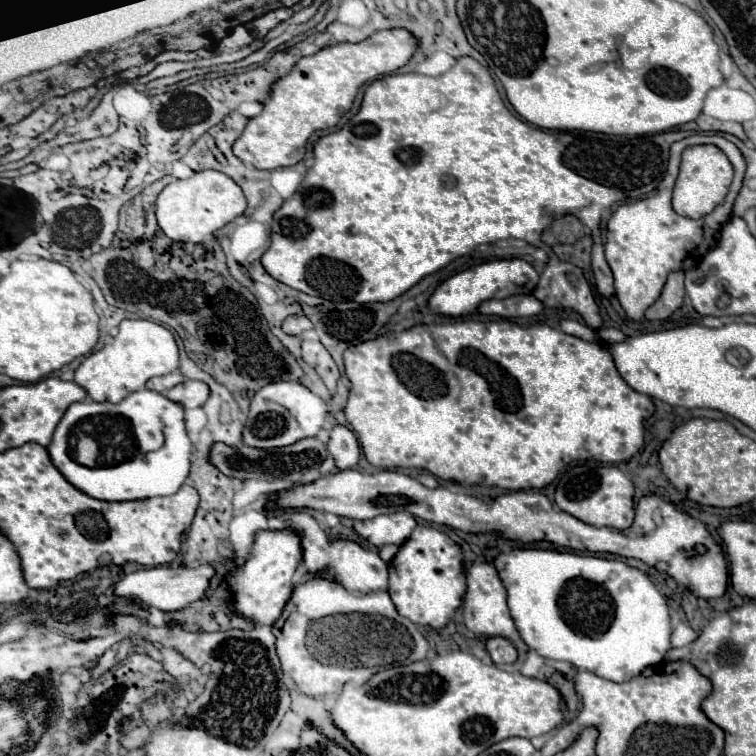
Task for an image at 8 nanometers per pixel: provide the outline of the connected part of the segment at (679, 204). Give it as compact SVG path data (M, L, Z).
M691 145L683 151L679 177L673 191L673 209L675 213L689 217L689 219L701 219L709 213L713 213L725 199L727 189L731 185L733 171L727 155L715 145Z

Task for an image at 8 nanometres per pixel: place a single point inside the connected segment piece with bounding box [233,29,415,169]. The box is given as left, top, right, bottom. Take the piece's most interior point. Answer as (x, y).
(314, 95)

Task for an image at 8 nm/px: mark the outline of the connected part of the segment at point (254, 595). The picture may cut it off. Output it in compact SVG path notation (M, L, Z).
M289 529L259 531L255 537L251 557L241 567L237 567L237 571L231 573L227 579L235 593L233 611L257 623L273 625L279 619L287 599L291 597L291 577L299 565L301 565L301 545L297 533Z

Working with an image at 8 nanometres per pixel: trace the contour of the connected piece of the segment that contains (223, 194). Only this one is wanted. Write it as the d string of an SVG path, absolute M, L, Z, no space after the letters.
M199 171L189 179L171 181L157 197L155 213L159 229L171 239L181 243L201 243L207 235L225 227L235 217L243 215L247 203L241 187L219 171Z

